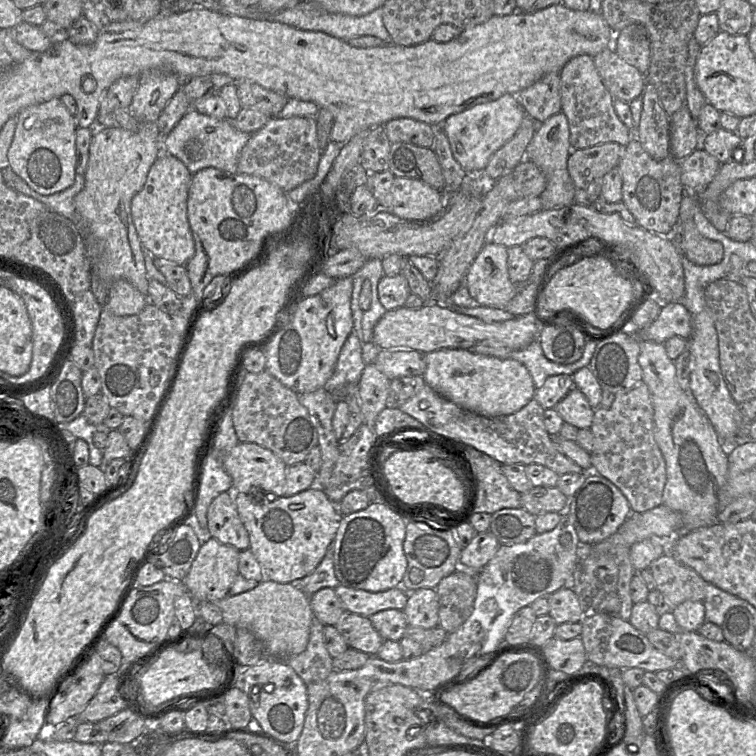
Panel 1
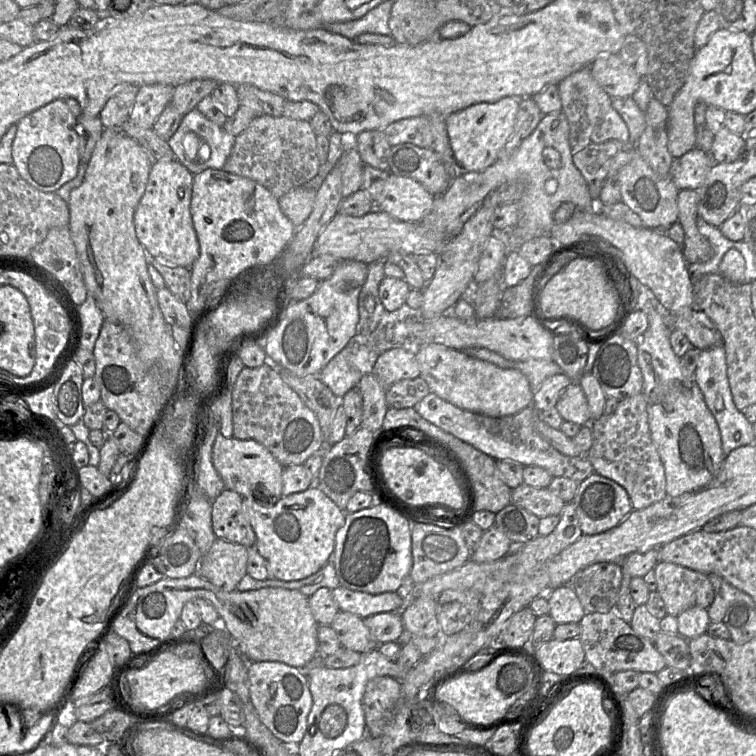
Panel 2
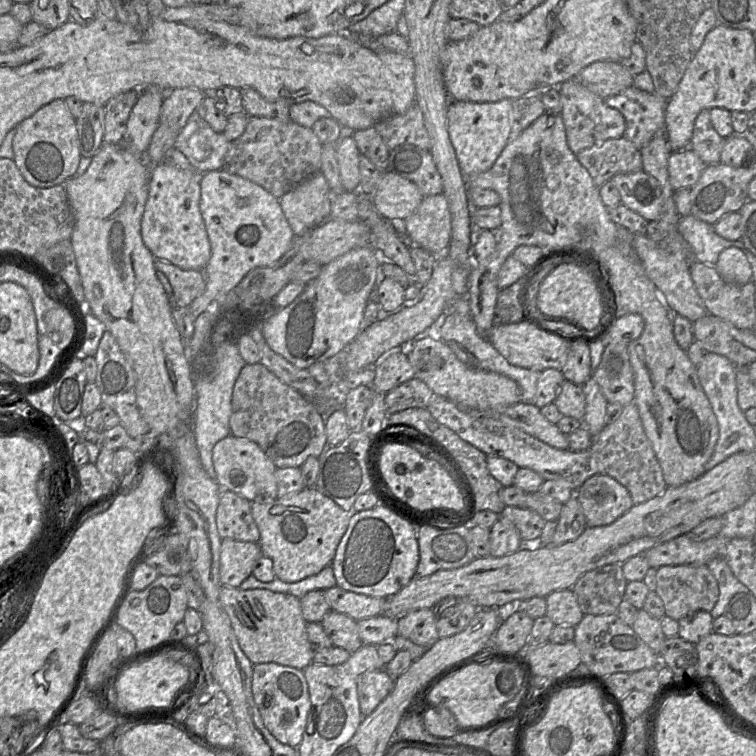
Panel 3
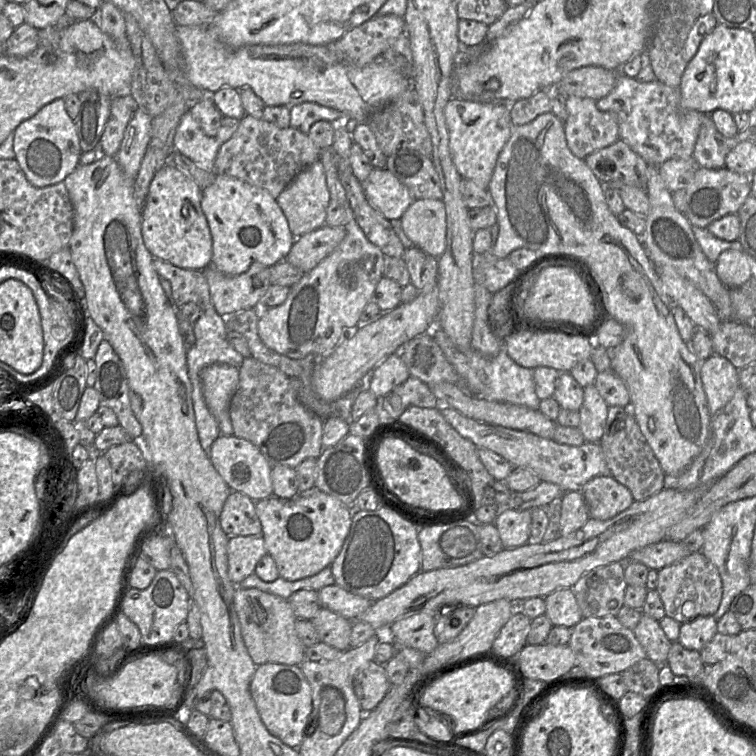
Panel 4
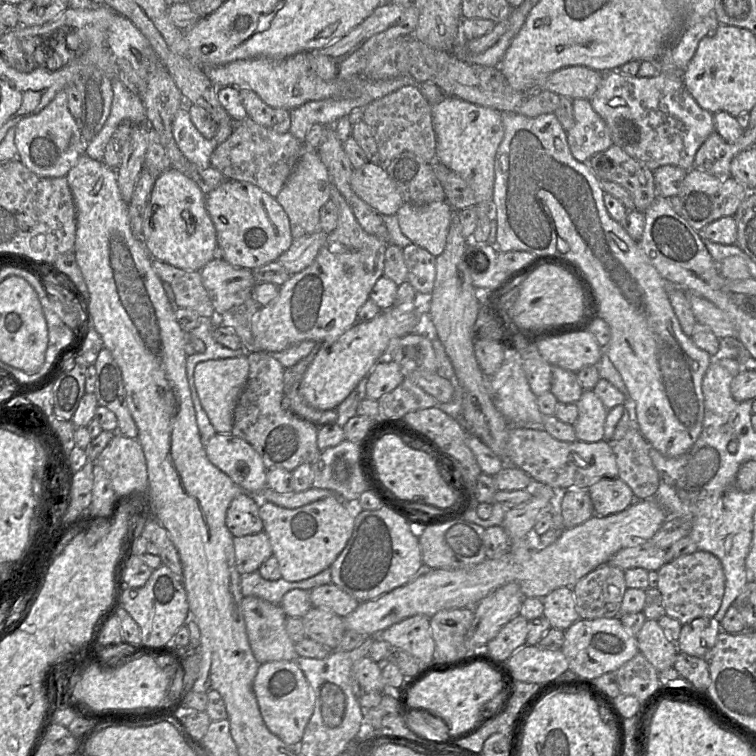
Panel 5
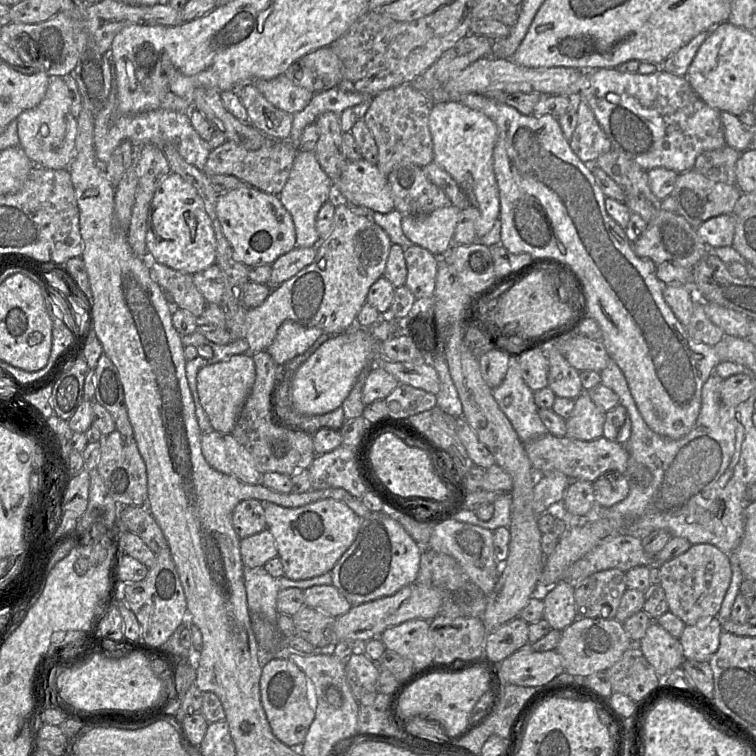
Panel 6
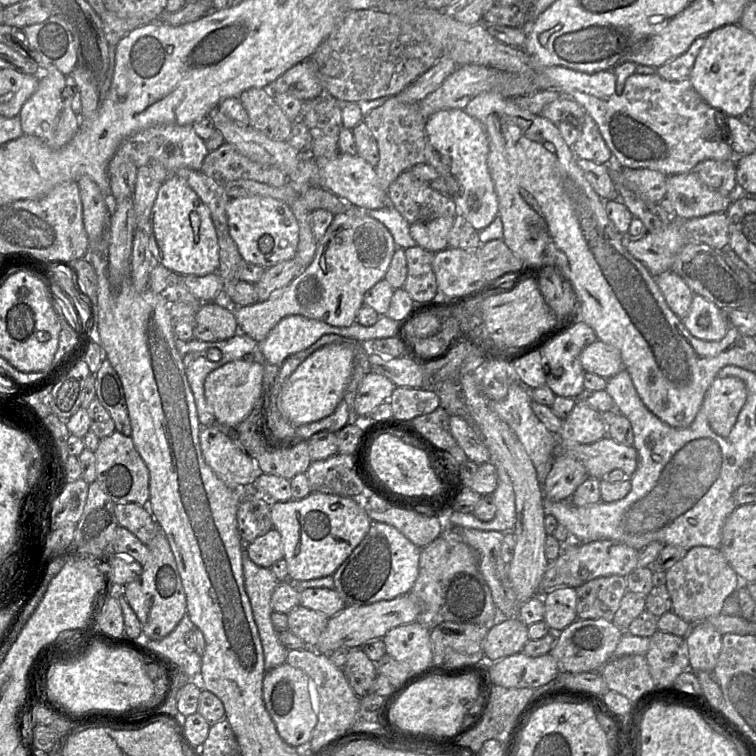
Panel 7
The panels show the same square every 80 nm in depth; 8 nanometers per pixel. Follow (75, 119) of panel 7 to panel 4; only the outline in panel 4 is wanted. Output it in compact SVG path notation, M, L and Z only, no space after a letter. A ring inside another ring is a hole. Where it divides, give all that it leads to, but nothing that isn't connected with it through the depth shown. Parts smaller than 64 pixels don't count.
M64 98L44 105L34 116L20 123L15 129L13 149L15 159L33 186L62 182L78 166L82 153L75 122L65 109Z

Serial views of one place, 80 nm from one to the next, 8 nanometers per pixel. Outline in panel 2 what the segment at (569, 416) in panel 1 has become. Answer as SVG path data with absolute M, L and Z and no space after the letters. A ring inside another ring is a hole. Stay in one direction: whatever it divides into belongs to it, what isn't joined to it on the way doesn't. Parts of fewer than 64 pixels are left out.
M573 381L561 394L555 405L564 421L580 426L591 423L589 405L577 381Z

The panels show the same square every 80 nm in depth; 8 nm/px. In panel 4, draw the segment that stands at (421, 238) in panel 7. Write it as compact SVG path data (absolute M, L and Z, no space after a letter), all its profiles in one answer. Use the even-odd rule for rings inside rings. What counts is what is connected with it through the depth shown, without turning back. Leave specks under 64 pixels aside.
M414 200L400 218L401 227L413 245L439 258L446 249L446 209L442 200Z

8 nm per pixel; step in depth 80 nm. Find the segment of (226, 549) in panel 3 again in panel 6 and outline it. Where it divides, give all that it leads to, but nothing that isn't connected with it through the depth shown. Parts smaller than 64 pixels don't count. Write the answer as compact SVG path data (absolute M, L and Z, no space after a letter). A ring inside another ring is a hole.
M265 529L240 540L241 559L245 568L263 567L278 551L272 533Z

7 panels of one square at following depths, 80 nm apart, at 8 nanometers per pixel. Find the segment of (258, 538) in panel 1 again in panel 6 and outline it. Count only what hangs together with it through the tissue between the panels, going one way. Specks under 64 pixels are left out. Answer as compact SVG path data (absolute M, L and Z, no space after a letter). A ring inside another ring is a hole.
M323 499L298 508L285 508L271 502L262 502L262 505L284 576L291 580L306 580L331 572L355 541L362 523L362 518L352 509L334 499Z

